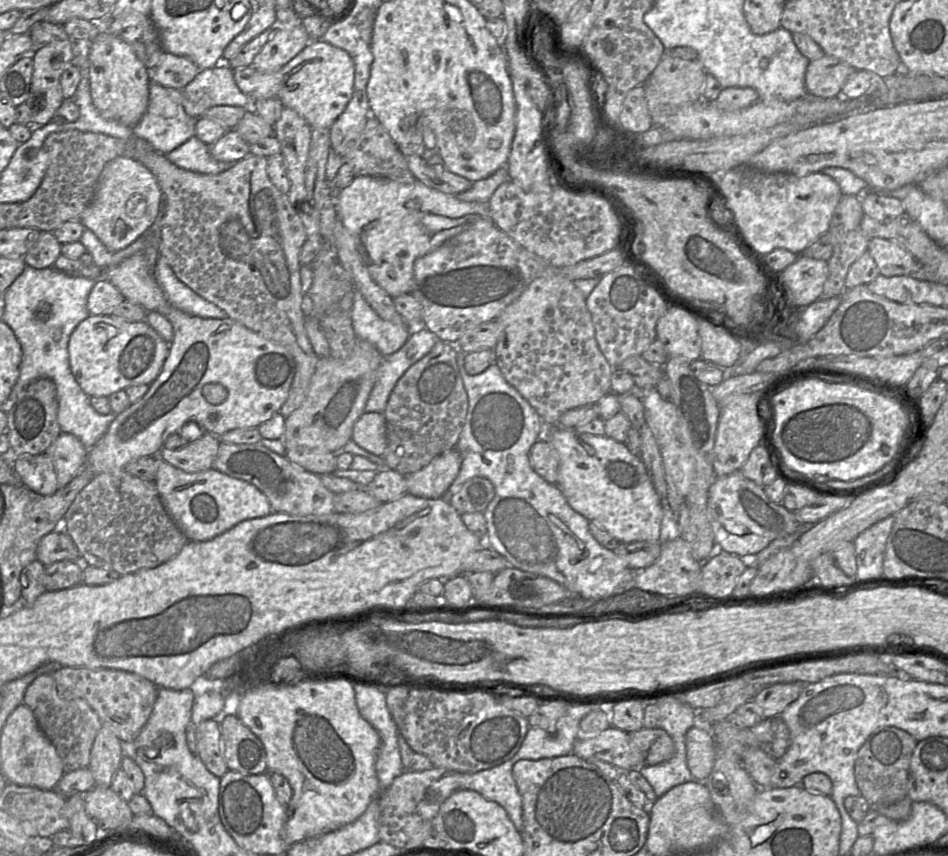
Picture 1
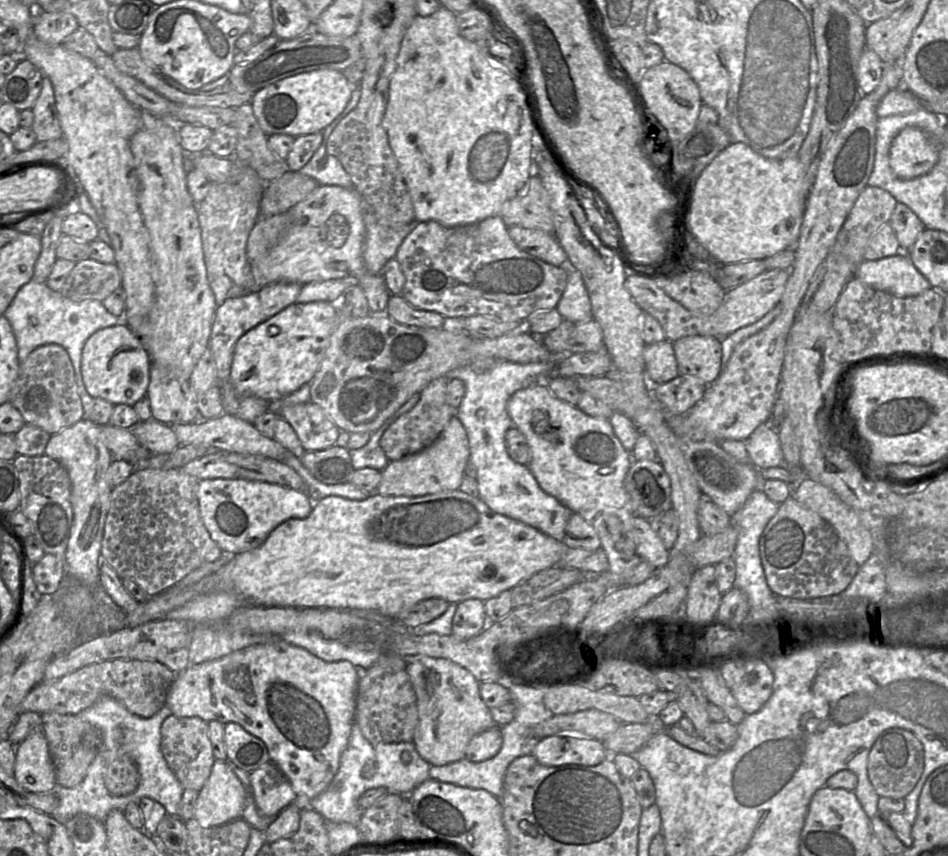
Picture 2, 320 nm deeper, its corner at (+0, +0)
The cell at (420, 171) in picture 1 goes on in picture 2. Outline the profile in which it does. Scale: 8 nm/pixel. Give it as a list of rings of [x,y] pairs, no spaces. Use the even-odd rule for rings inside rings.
[[[532,174],[518,194],[503,203],[499,217],[510,228],[520,226],[554,235],[550,198],[540,177]]]

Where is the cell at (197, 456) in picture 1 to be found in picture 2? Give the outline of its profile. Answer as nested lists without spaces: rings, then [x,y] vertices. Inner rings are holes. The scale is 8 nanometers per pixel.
[[[154,419],[140,421],[131,430],[139,444],[152,455],[169,453],[180,446],[172,425],[160,423]]]

